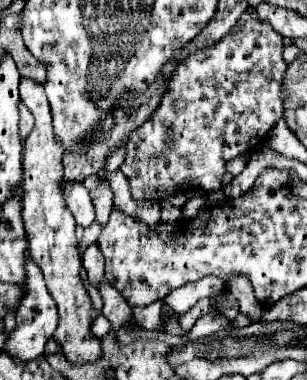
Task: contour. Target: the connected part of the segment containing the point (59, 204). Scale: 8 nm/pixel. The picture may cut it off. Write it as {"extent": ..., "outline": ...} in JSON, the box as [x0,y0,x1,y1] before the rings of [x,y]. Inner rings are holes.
{"extent":[19,78,101,362],"outline":[[[23,78],[19,92],[21,92],[21,100],[35,116],[35,128],[23,148],[23,174],[25,174],[23,222],[25,222],[27,242],[29,242],[29,256],[43,270],[47,290],[59,308],[59,326],[53,334],[55,342],[61,344],[69,362],[95,362],[101,354],[101,344],[99,344],[99,338],[91,334],[89,326],[99,312],[93,308],[91,298],[79,276],[81,258],[77,252],[75,222],[73,222],[73,216],[69,214],[69,208],[65,206],[65,196],[61,188],[61,174],[63,174],[61,142],[57,142],[53,134],[51,110],[49,110],[49,102],[47,102],[43,86],[33,80]]]}

